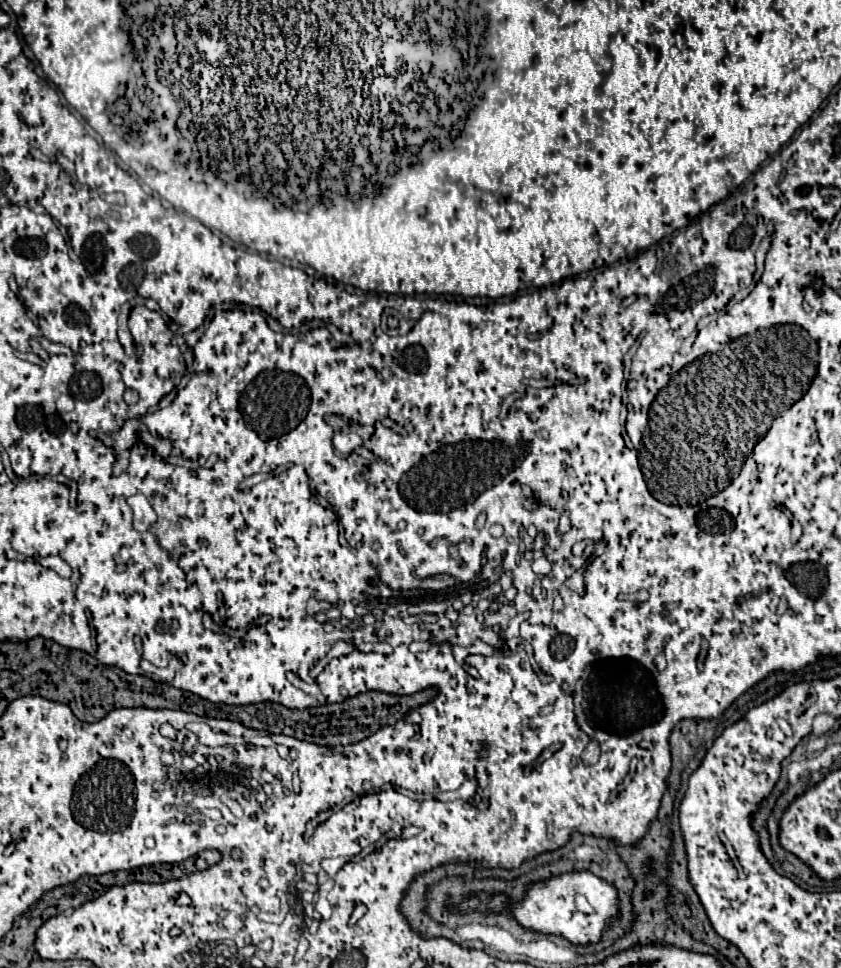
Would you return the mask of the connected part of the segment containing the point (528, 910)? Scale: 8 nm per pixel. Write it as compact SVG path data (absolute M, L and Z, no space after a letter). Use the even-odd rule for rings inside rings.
M570 872L570 874L554 876L546 882L534 884L528 890L526 898L512 908L512 912L516 920L520 920L526 928L532 928L534 932L560 934L572 944L588 944L588 942L598 942L602 936L602 930L606 928L606 920L618 914L618 894L608 882L594 876L592 872ZM576 894L582 894L588 900L592 914L578 910L574 902Z

